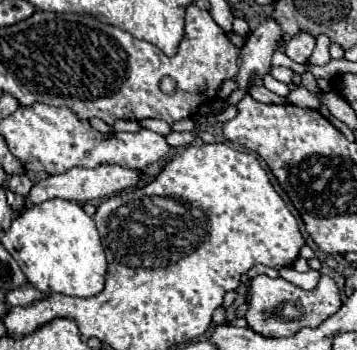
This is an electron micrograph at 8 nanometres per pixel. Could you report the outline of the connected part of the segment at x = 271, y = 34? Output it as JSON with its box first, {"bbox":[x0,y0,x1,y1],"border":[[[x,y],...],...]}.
{"bbox":[236,16,284,88],"border":[[[272,16],[264,18],[260,26],[248,36],[246,44],[242,46],[240,72],[236,78],[240,88],[246,88],[252,72],[260,76],[270,72],[272,54],[282,46],[282,38],[284,38],[284,30]]]}

